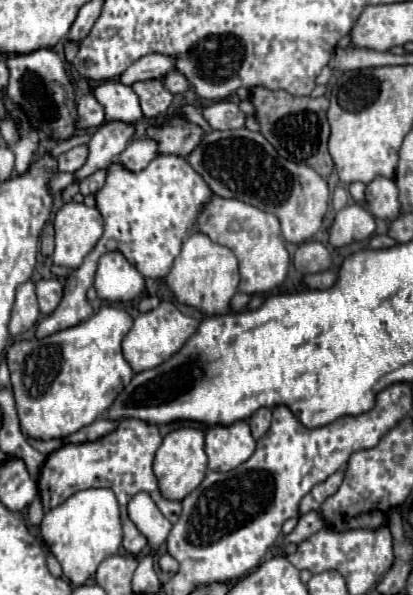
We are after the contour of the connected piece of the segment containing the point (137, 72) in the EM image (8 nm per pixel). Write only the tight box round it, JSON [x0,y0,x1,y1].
[119,54,175,86]

